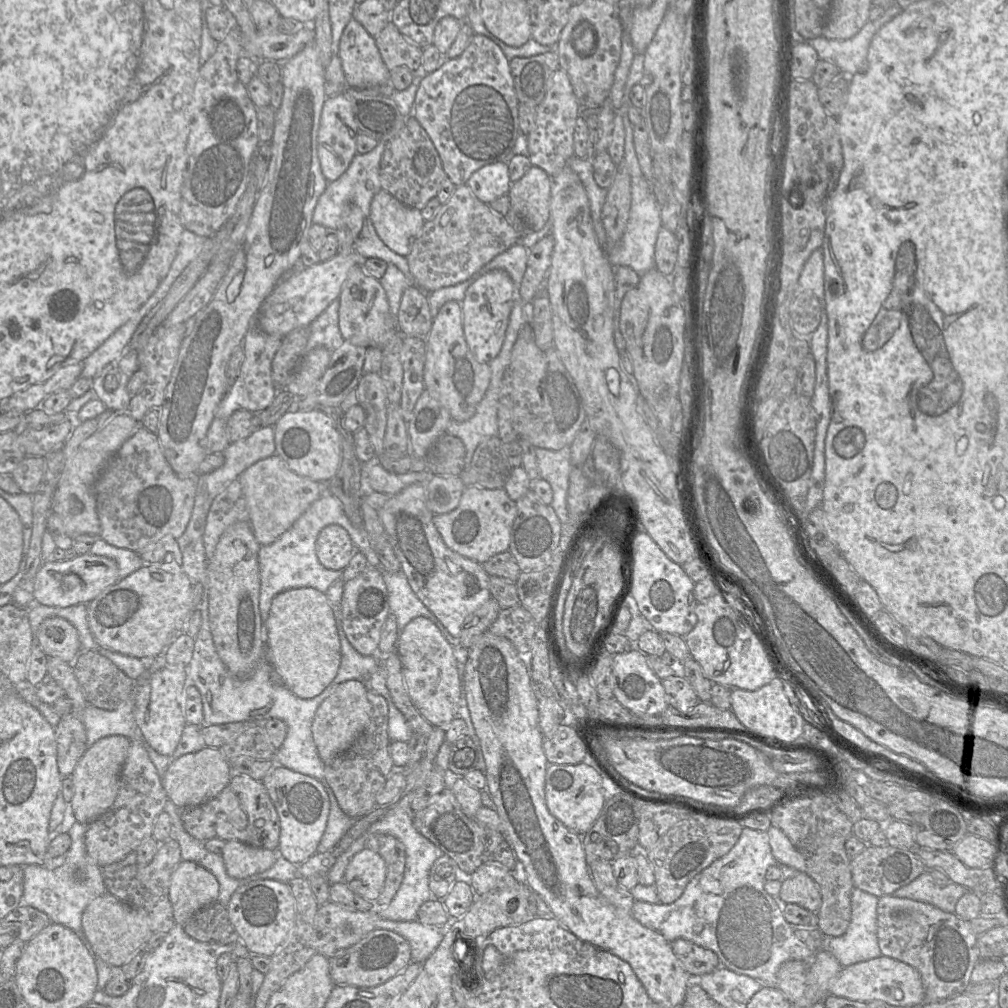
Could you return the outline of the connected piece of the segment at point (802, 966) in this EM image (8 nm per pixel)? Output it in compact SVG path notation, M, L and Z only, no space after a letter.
M799 960L784 962L777 972L778 988L791 1004L799 1000L805 991L808 964Z

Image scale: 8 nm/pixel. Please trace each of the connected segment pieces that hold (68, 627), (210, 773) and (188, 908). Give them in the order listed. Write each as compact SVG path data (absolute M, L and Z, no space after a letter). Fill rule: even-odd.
M50 617L41 623L38 642L48 657L56 657L66 663L73 663L82 651L77 629L61 617Z
M218 748L204 749L188 753L172 762L161 778L167 798L178 808L193 807L216 797L232 777L232 769Z
M182 860L171 875L169 897L175 922L184 925L198 910L218 901L219 883L203 866Z

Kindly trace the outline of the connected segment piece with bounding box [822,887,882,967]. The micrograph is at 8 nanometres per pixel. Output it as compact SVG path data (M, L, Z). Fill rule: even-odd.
M854 887L851 894L851 920L847 931L838 937L823 937L823 947L831 952L842 967L882 956L877 936L877 906L879 898Z

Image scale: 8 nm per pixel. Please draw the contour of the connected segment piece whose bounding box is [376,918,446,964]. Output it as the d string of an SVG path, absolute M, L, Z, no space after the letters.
M380 919L377 928L393 931L404 937L411 948L411 962L423 964L443 940L446 926L426 926L419 921Z

